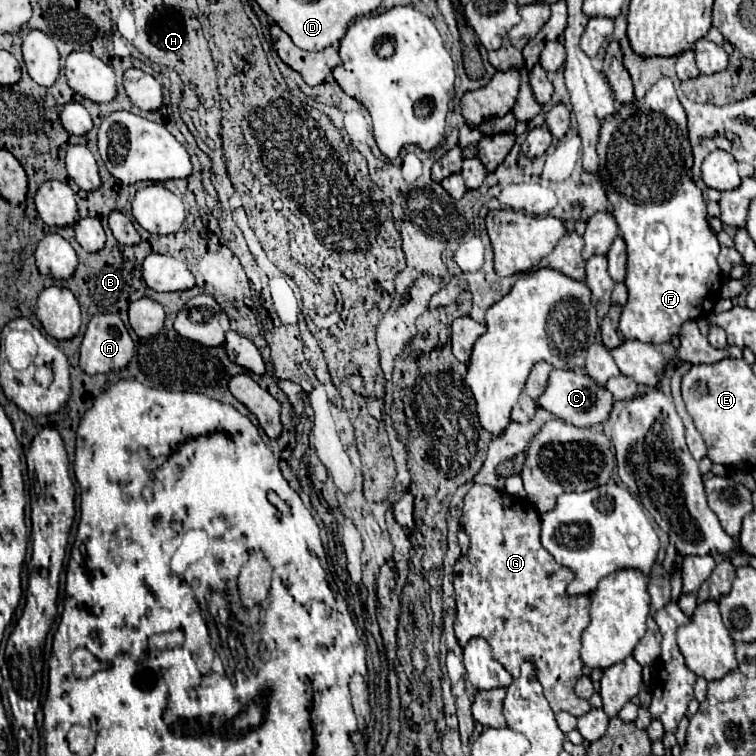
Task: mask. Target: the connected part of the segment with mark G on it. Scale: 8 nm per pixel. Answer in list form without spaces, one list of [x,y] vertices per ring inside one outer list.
[[[474,484],[470,488],[470,492],[466,494],[464,498],[464,512],[462,512],[462,524],[470,536],[470,548],[468,552],[456,560],[456,566],[454,566],[454,588],[456,588],[456,622],[454,622],[454,630],[456,630],[456,638],[460,642],[460,646],[466,646],[472,638],[484,638],[492,650],[492,658],[496,658],[496,662],[500,662],[514,678],[520,674],[520,664],[524,658],[530,658],[536,668],[538,668],[538,680],[542,682],[544,686],[544,694],[552,706],[554,712],[570,712],[572,716],[582,716],[586,712],[592,710],[590,702],[588,700],[582,700],[576,696],[574,692],[574,686],[578,682],[578,678],[582,676],[582,658],[580,658],[580,634],[586,630],[588,626],[588,606],[590,606],[590,598],[592,594],[580,594],[580,596],[568,596],[566,594],[566,586],[572,582],[574,574],[572,570],[568,570],[566,566],[560,566],[540,544],[540,514],[538,510],[532,506],[532,502],[528,502],[526,498],[516,498],[516,496],[510,496],[506,494],[504,490],[498,490],[494,486],[488,486],[488,484]]]

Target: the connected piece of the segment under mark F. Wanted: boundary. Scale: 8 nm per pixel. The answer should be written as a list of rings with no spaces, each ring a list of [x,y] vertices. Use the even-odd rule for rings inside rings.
[[[660,78],[648,90],[644,100],[622,106],[614,116],[606,118],[600,132],[598,156],[600,180],[612,204],[616,224],[628,246],[628,274],[624,280],[628,288],[628,304],[622,308],[618,332],[626,340],[640,340],[658,346],[668,342],[670,336],[676,336],[686,320],[710,314],[714,304],[720,300],[718,294],[722,288],[722,272],[716,262],[720,244],[708,226],[702,192],[690,178],[692,148],[688,142],[686,112],[676,98],[670,78]]]

